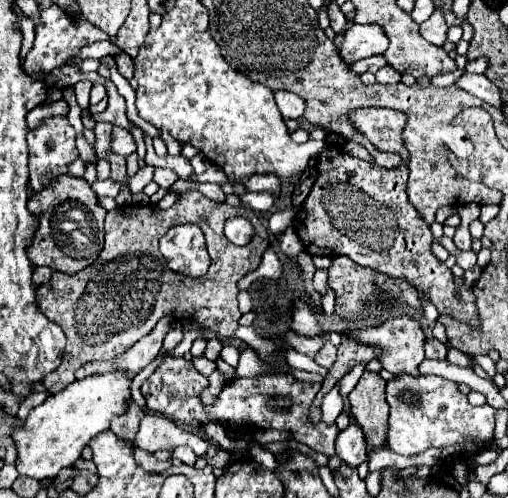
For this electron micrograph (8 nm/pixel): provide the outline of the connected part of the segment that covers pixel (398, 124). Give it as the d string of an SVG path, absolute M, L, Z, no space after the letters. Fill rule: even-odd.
M355 108L355 112L351 112L351 126L377 150L399 154L402 162L397 168L383 168L363 162L345 150L333 150L333 146L327 146L319 154L319 176L311 186L301 212L293 220L293 228L303 240L305 250L313 256L349 256L359 266L369 266L387 276L403 278L429 296L439 314L449 314L461 322L477 326L479 320L475 316L475 298L471 290L463 290L463 286L455 282L453 272L431 252L431 228L407 200L405 184L409 178L409 153L403 140L387 140L403 134L407 116L399 110L387 108Z

